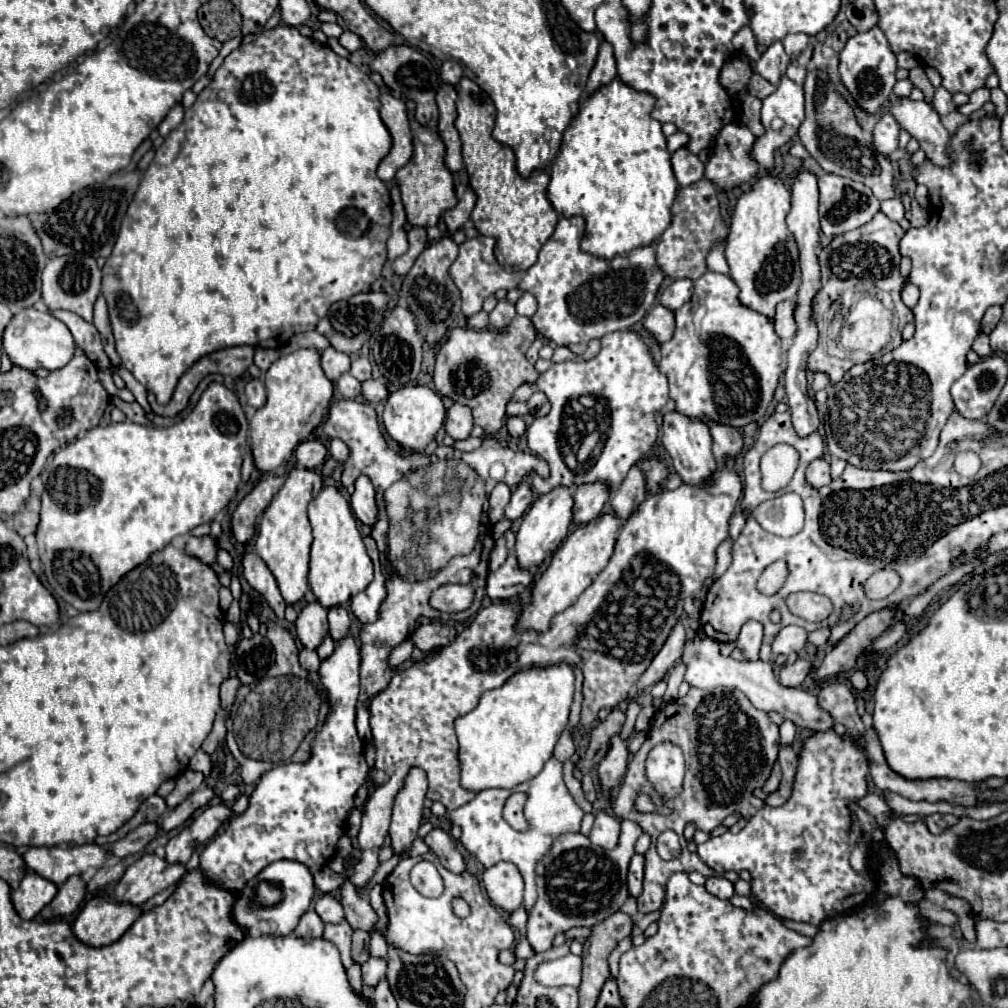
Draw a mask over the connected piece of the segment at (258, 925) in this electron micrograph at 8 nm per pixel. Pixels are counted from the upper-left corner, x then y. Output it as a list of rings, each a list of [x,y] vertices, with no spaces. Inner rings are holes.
[[[277,860],[273,864],[269,864],[265,870],[261,870],[261,874],[257,874],[257,878],[253,878],[251,882],[247,882],[247,886],[241,890],[235,908],[233,908],[233,918],[237,920],[237,924],[245,926],[247,936],[257,936],[257,934],[291,934],[301,918],[301,914],[305,914],[305,910],[309,908],[311,900],[315,896],[315,882],[313,882],[313,874],[309,870],[309,866],[297,862],[297,860]],[[259,882],[271,882],[277,888],[281,888],[283,896],[277,904],[273,906],[261,906],[255,902],[257,896],[257,884]]]

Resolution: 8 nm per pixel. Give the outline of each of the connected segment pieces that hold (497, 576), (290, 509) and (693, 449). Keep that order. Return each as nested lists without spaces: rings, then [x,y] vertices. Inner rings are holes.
[[[511,552],[505,564],[497,572],[489,572],[487,578],[487,596],[491,600],[509,600],[519,592],[529,588],[535,580],[535,572],[531,568],[521,568],[517,556]]]
[[[303,466],[291,468],[285,484],[265,510],[265,516],[259,524],[259,538],[255,542],[255,552],[265,560],[269,570],[275,574],[279,590],[285,602],[289,604],[301,600],[307,590],[307,564],[309,564],[309,548],[313,542],[313,528],[307,516],[307,504],[319,494],[321,488],[323,488],[323,478],[319,472]]]
[[[673,410],[673,412],[663,416],[661,430],[663,430],[661,442],[663,442],[665,450],[669,452],[669,456],[673,460],[673,468],[681,476],[681,480],[687,482],[687,484],[701,484],[705,478],[709,478],[709,474],[717,468],[717,462],[711,454],[709,428],[701,420],[685,416],[685,414]]]

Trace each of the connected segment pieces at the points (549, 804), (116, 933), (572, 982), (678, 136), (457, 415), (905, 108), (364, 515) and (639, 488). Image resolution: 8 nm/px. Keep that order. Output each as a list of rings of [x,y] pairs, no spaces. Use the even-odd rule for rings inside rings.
[[[551,758],[545,762],[543,770],[529,782],[523,782],[511,790],[483,790],[471,802],[451,810],[449,818],[453,824],[461,826],[461,830],[463,830],[461,842],[463,842],[465,850],[475,854],[477,860],[485,868],[489,868],[497,862],[503,862],[503,860],[509,860],[519,868],[519,872],[523,874],[523,880],[525,880],[525,896],[527,896],[523,900],[523,904],[529,912],[535,902],[533,896],[535,896],[535,864],[537,864],[537,860],[545,854],[545,850],[549,850],[549,846],[557,834],[567,834],[567,832],[579,830],[583,812],[573,802],[569,790],[565,788],[561,762]],[[513,792],[527,794],[527,804],[525,804],[525,818],[529,822],[527,832],[517,832],[503,820],[503,802]]]
[[[95,896],[79,912],[73,932],[89,946],[107,946],[119,940],[141,916],[141,906],[115,902],[109,896]]]
[[[567,954],[559,960],[545,962],[537,968],[535,978],[545,986],[579,986],[581,984],[581,956]]]
[[[676,131],[674,134],[667,138],[667,148],[670,153],[685,146],[689,141],[688,136],[680,131]]]
[[[453,404],[449,410],[447,410],[447,420],[445,420],[445,430],[451,438],[455,440],[463,440],[469,436],[473,428],[473,418],[471,418],[471,410],[469,406],[463,406],[463,404]]]
[[[891,96],[889,112],[903,130],[919,140],[921,148],[933,164],[949,164],[949,158],[945,158],[945,142],[949,140],[949,132],[945,130],[937,110],[929,102]]]
[[[359,476],[355,482],[355,492],[351,496],[351,510],[363,524],[367,526],[375,524],[375,518],[377,518],[375,490],[367,476]]]
[[[631,466],[629,474],[625,476],[625,480],[617,488],[617,492],[611,494],[611,506],[613,506],[615,514],[621,520],[625,520],[633,512],[633,506],[637,506],[637,502],[641,502],[641,498],[645,498],[645,478],[643,478],[643,472],[639,470],[639,466]]]

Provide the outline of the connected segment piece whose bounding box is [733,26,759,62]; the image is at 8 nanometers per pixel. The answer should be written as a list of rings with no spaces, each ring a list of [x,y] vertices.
[[[745,26],[745,30],[739,30],[739,32],[733,36],[733,46],[735,46],[739,52],[745,52],[745,56],[751,58],[751,62],[757,62],[759,52],[757,52],[757,42],[755,42],[755,38],[753,38],[751,28]]]

